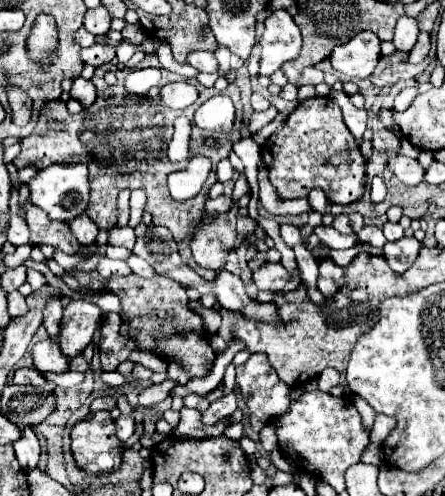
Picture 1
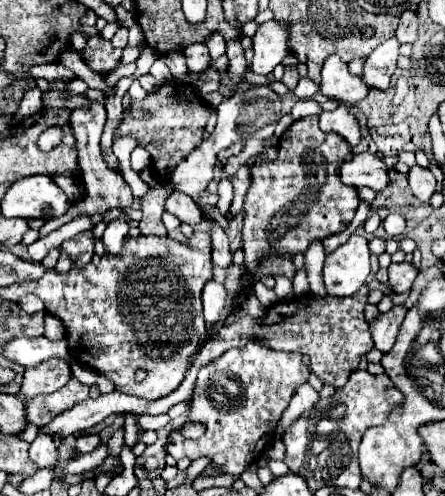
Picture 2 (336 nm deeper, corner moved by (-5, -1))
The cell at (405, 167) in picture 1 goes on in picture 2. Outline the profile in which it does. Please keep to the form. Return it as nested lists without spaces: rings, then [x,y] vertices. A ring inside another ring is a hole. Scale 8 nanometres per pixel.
[[[356,154],[344,162],[340,168],[340,180],[348,186],[370,186],[376,192],[384,190],[390,184],[388,166],[376,154]]]

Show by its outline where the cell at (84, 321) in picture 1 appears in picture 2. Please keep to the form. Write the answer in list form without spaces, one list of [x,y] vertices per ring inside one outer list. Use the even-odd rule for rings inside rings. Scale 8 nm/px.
[[[50,358],[34,368],[28,368],[24,372],[24,382],[20,394],[26,398],[32,398],[36,394],[50,394],[58,388],[66,386],[66,382],[72,378],[70,364],[60,358]]]

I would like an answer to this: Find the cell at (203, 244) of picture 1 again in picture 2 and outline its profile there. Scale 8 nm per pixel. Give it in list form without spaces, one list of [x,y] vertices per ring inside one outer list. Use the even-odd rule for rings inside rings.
[[[172,192],[170,194],[170,198],[166,200],[166,210],[170,214],[174,214],[176,218],[180,218],[182,224],[190,224],[192,228],[196,226],[196,222],[202,220],[202,212],[200,212],[198,204],[182,192]]]

